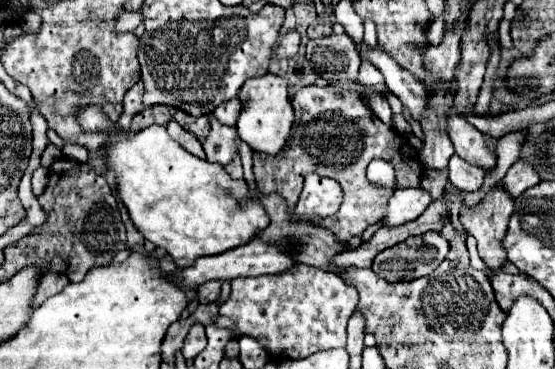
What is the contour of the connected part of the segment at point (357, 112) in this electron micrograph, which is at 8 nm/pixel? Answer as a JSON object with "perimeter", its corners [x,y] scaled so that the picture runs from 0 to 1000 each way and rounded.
{"perimeter":[[[550,233],[524,266],[532,314],[571,314],[560,331],[528,331],[514,401],[499,423],[456,417],[456,472],[470,526],[503,520],[521,564],[539,542],[546,482],[557,466],[593,477],[614,499],[618,553],[604,585],[568,596],[568,607],[593,618],[614,656],[629,656],[636,640],[650,640],[654,623],[690,585],[690,564],[705,537],[705,509],[683,509],[661,493],[658,455],[672,428],[697,428],[715,472],[715,509],[759,504],[759,439],[748,401],[705,341],[690,336],[665,293],[665,282],[640,249],[607,244],[604,233]]]}

